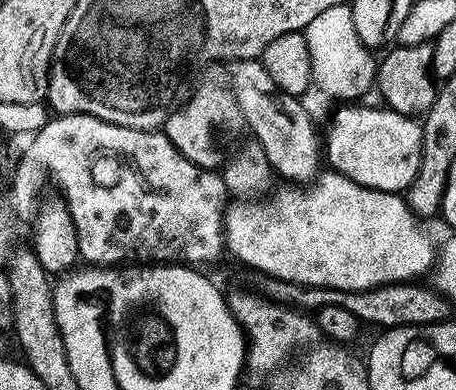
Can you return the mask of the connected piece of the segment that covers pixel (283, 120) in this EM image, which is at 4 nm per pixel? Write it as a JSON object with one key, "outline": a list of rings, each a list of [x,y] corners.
{"outline":[[[240,59],[234,67],[231,76],[241,111],[250,134],[265,149],[272,172],[295,185],[310,184],[321,171],[321,135],[315,132],[315,123],[303,108],[304,100],[283,91],[259,59]]]}

